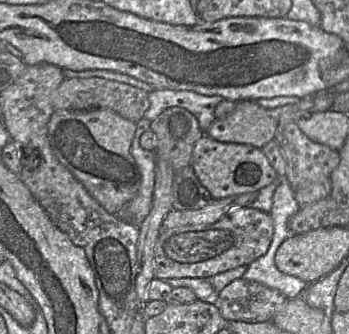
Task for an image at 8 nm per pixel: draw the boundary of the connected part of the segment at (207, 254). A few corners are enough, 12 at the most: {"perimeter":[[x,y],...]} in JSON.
{"perimeter":[[271,215],[161,227],[155,278],[209,278],[267,251]]}

